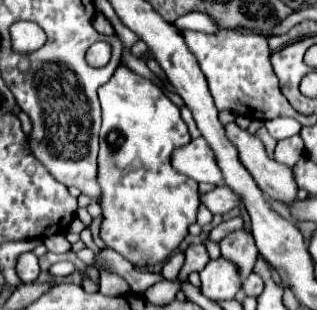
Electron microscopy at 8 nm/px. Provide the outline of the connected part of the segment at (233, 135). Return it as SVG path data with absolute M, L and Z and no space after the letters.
M234 122L226 126L226 136L238 148L240 162L252 174L260 190L272 200L278 200L284 206L292 206L298 194L298 184L294 180L292 168L268 158L264 144L256 136L250 136L246 130L238 128Z

